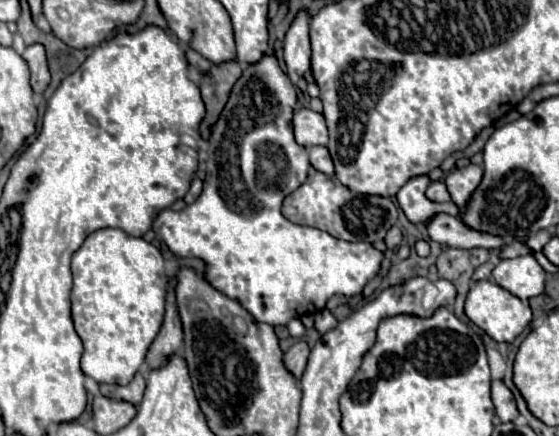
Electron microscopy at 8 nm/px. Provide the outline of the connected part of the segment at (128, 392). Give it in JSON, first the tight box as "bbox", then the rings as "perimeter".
{"bbox":[99,373,145,405],"perimeter":[[[135,373],[131,383],[127,383],[127,385],[101,383],[99,389],[109,399],[119,399],[119,401],[129,401],[133,405],[139,405],[143,399],[143,393],[145,393],[145,377],[141,373]]]}

